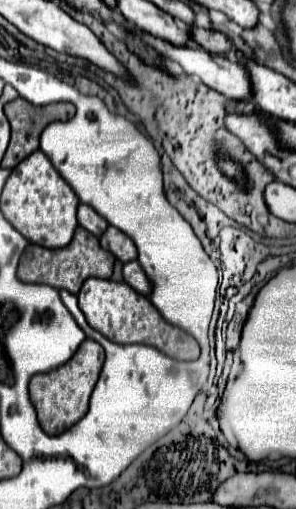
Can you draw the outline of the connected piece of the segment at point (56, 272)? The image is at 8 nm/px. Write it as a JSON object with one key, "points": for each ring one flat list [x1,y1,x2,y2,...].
{"points":[[77,228,73,240,65,246,65,248,57,248,57,250,49,250,37,244,29,244,21,256,19,262,19,270,17,276,21,282,33,282,33,284,47,284,53,286,57,290,65,288,71,294,77,294,81,284,95,276,95,278,111,278,113,274,113,264,115,264,115,256,107,250,103,250,99,246,99,240,89,234,85,228]]}

